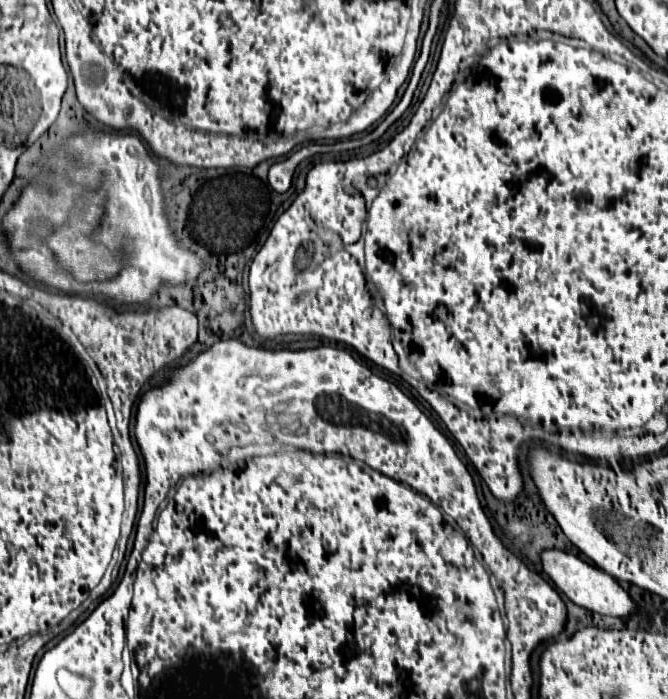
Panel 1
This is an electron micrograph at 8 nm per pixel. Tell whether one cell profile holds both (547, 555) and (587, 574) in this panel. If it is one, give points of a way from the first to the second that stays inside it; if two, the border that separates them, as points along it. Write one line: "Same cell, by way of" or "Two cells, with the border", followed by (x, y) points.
Same cell, by way of (567, 560)

